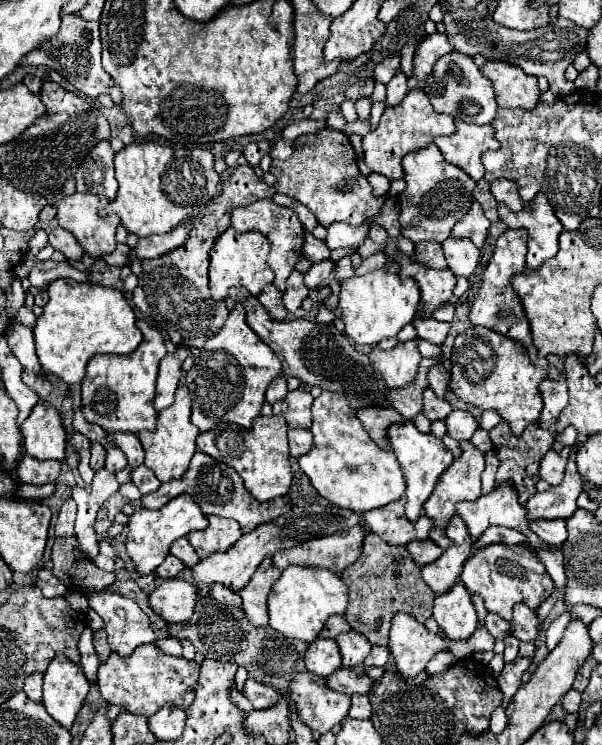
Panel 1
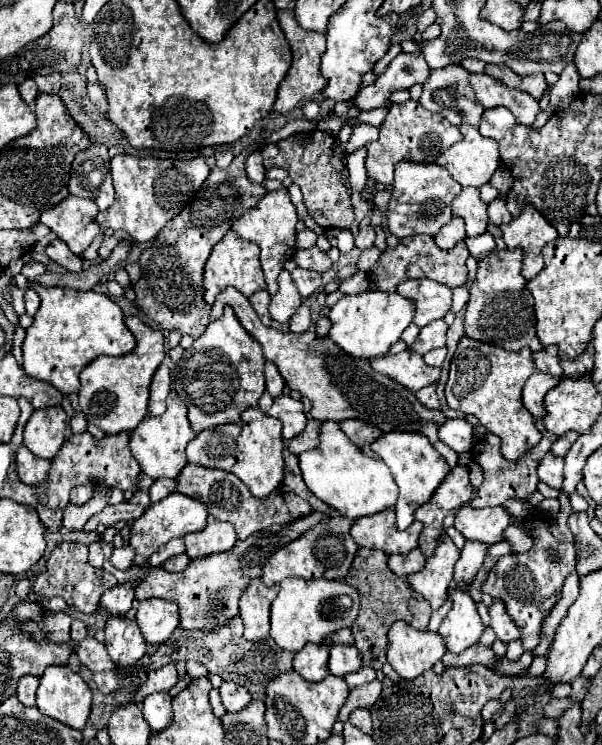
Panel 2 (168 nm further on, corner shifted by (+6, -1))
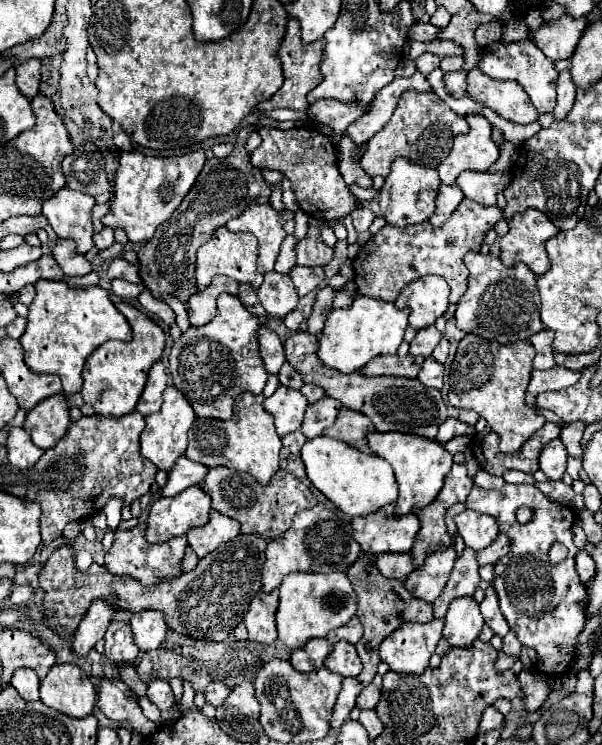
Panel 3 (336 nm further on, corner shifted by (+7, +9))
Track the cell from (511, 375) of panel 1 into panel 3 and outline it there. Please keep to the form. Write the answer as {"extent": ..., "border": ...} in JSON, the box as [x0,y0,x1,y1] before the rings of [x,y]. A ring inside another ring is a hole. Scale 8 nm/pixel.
{"extent":[448,334,546,454],"border":[[[466,334],[456,350],[456,356],[450,364],[450,392],[448,402],[456,408],[472,408],[476,410],[488,426],[500,436],[500,450],[506,454],[514,454],[524,446],[524,442],[536,434],[546,422],[534,410],[530,410],[524,402],[526,386],[532,372],[534,348],[530,342],[484,342],[484,338]]]}

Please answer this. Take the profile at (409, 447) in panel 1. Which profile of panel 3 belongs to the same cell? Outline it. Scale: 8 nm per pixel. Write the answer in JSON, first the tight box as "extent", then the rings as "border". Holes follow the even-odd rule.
{"extent":[368,432,452,516],"border":[[[370,432],[368,444],[374,454],[388,460],[394,468],[400,494],[396,500],[396,516],[410,514],[414,508],[428,506],[440,492],[444,476],[450,472],[452,456],[434,440],[420,438],[416,434],[400,434],[400,432]]]}

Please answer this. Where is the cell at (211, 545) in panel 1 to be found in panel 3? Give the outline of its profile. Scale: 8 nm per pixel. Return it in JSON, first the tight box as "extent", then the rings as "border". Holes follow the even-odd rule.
{"extent":[186,510,240,558],"border":[[[210,510],[210,522],[188,530],[186,536],[188,536],[188,544],[192,546],[192,550],[200,558],[204,558],[206,554],[214,552],[220,544],[234,540],[238,534],[240,534],[240,522],[220,514],[216,510]]]}

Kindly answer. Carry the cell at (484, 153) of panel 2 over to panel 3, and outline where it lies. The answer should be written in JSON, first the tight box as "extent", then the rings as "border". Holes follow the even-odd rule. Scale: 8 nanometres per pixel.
{"extent":[438,114,500,184],"border":[[[466,114],[466,120],[470,124],[470,132],[454,138],[448,158],[438,166],[438,174],[444,184],[454,184],[458,174],[464,170],[486,172],[500,154],[492,142],[490,122],[482,114]]]}

